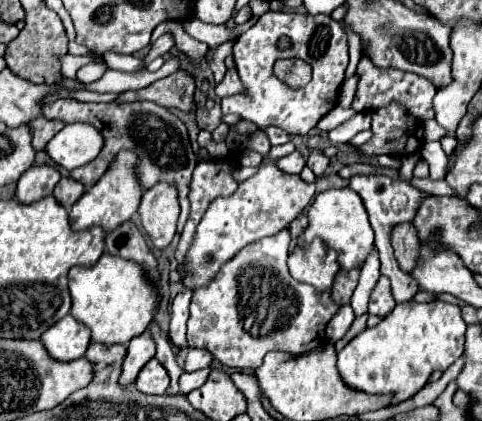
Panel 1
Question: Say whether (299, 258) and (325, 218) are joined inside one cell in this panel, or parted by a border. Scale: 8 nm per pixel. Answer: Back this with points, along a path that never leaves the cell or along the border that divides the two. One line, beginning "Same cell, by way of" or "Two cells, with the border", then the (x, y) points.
Two cells, with the border (297, 246), (308, 246), (315, 238), (319, 238), (319, 240), (324, 241), (326, 245), (337, 251), (337, 260), (341, 268)

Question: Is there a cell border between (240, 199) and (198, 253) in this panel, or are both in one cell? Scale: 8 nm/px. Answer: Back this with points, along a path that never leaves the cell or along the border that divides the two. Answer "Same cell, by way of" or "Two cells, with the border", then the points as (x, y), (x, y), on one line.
Same cell, by way of (210, 225), (202, 233)

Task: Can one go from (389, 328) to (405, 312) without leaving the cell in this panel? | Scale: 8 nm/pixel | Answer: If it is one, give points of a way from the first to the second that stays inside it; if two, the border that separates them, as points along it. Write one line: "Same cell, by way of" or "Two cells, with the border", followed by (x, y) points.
Same cell, by way of (396, 320)

